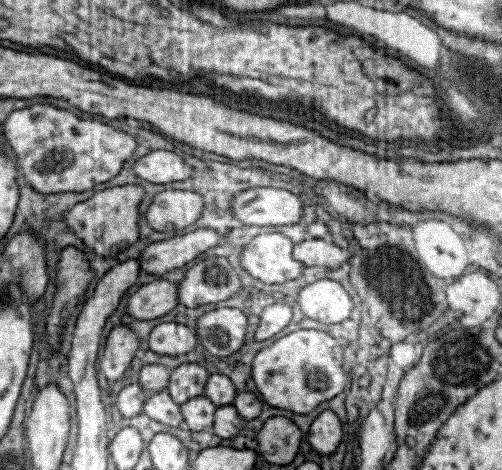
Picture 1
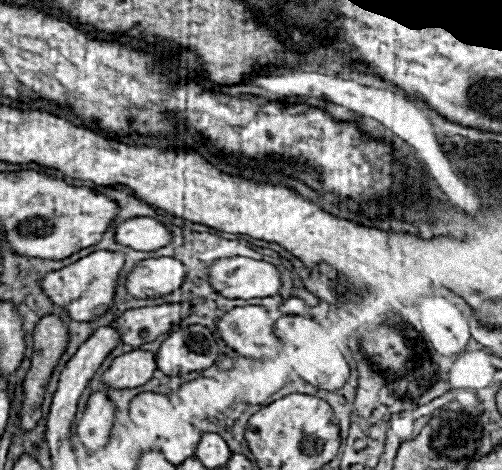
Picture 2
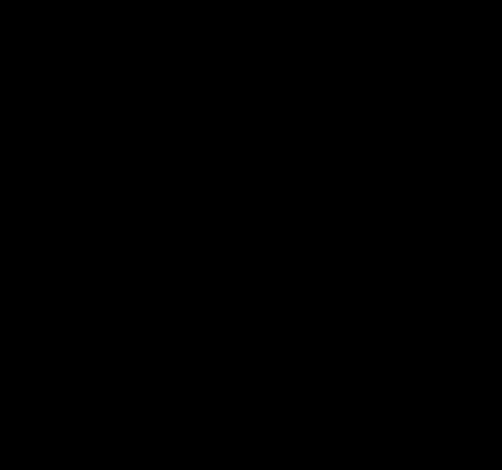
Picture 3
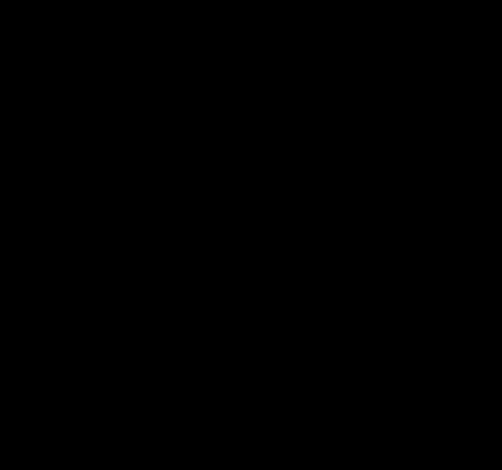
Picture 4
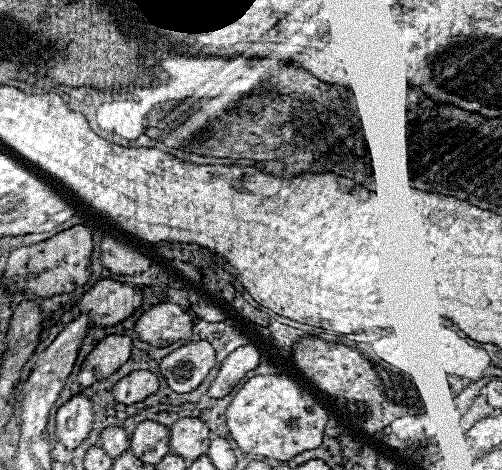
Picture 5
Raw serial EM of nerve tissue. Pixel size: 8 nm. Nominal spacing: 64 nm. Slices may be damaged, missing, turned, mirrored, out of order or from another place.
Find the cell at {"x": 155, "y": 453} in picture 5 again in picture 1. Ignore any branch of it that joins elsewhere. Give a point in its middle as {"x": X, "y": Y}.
{"x": 187, "y": 382}

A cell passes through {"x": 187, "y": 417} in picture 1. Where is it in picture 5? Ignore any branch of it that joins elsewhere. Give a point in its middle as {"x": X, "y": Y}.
{"x": 173, "y": 469}

